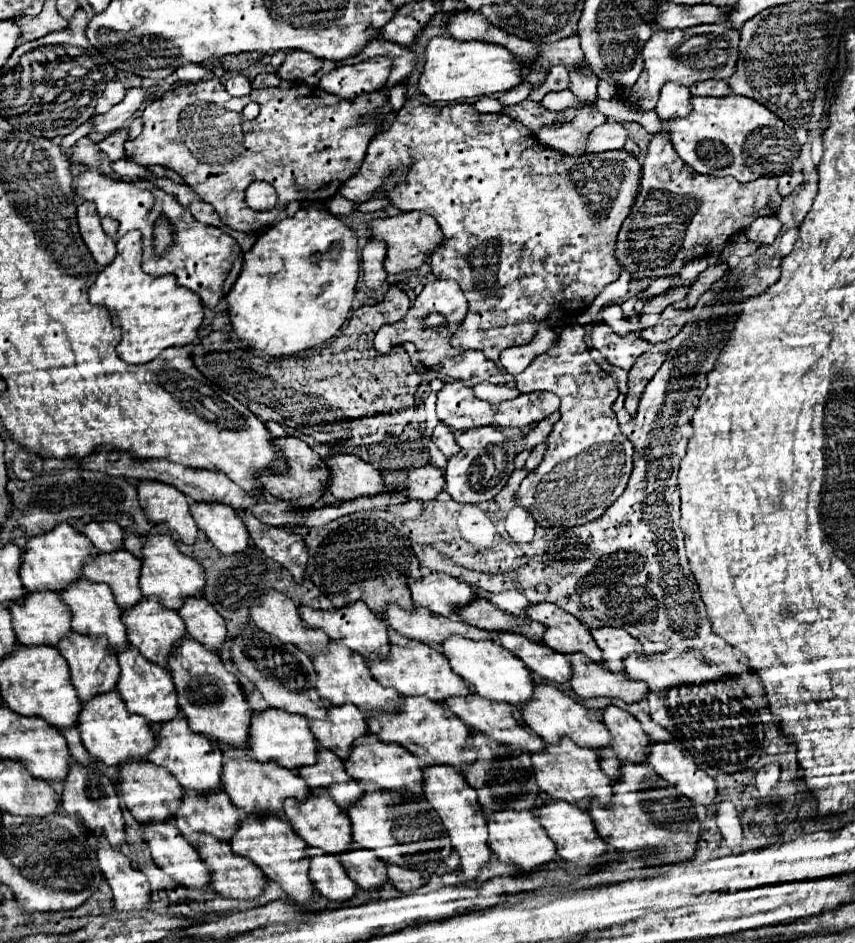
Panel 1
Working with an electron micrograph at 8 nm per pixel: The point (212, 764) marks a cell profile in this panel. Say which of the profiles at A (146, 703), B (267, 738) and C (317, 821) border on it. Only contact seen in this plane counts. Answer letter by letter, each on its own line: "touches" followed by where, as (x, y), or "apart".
A: touches (169, 719)
B: apart
C: apart

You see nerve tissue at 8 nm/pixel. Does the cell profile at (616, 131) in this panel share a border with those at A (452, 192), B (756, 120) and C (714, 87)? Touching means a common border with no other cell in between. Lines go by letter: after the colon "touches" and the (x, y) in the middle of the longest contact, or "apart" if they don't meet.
A: touches (604, 151)
B: touches (615, 121)
C: apart

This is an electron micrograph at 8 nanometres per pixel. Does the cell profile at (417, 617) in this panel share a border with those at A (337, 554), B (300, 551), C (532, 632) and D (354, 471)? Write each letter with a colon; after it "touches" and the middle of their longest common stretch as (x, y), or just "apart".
A: touches (399, 606)
B: apart
C: touches (476, 626)
D: apart

